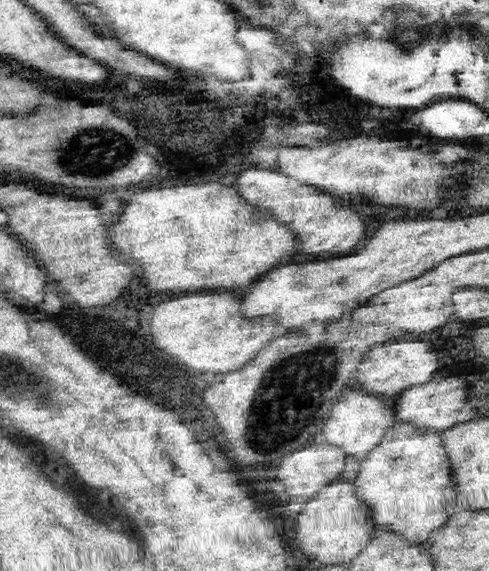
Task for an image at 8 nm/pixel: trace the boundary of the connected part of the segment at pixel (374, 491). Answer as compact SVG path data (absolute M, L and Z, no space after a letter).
M395 424L371 450L371 454L363 460L359 474L353 482L355 498L365 506L367 522L375 528L375 534L395 534L405 544L423 544L431 532L443 528L447 520L457 512L455 510L455 490L449 476L449 460L445 460L443 448L439 444L441 434L427 434L417 428L409 428L405 424Z

